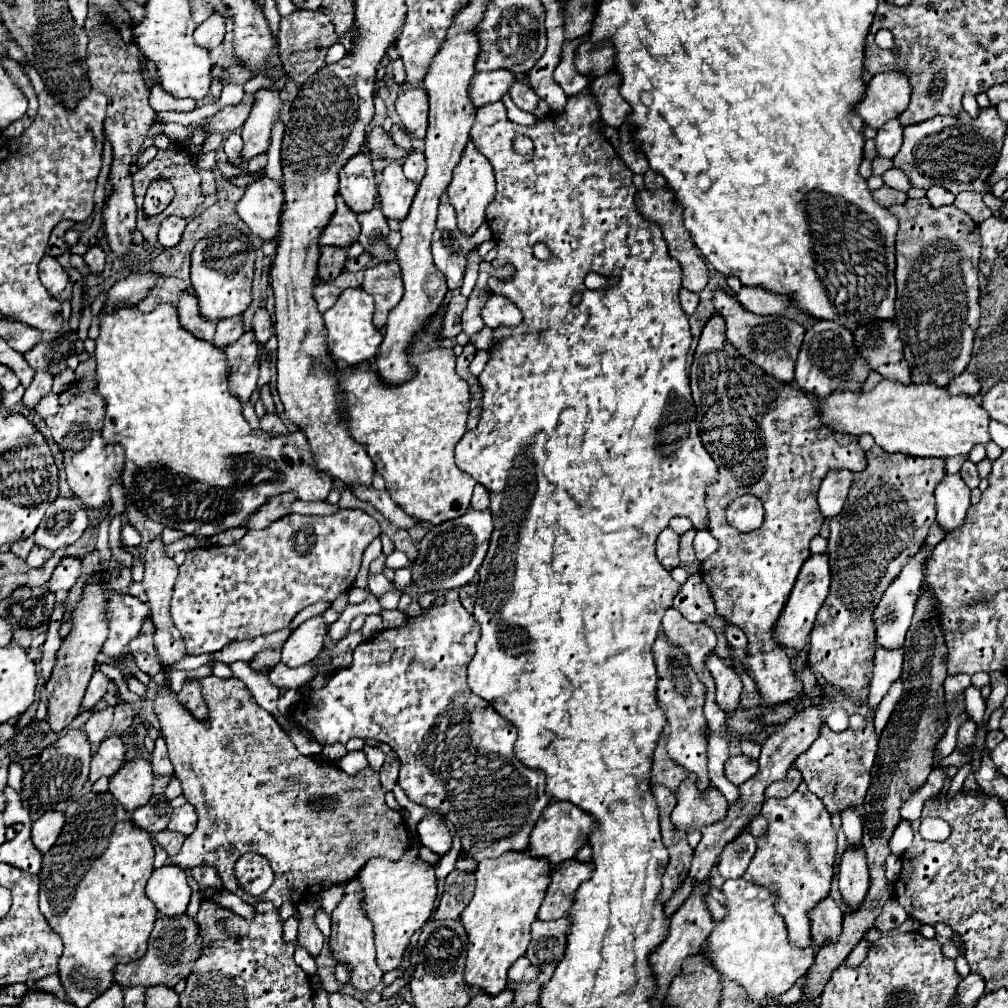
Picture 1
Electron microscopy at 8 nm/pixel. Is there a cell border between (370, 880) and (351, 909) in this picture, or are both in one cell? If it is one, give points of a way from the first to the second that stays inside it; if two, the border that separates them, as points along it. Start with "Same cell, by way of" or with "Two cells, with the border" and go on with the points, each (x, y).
Two cells, with the border (356, 879), (362, 888), (361, 904), (363, 910), (374, 928), (376, 961), (384, 973)

